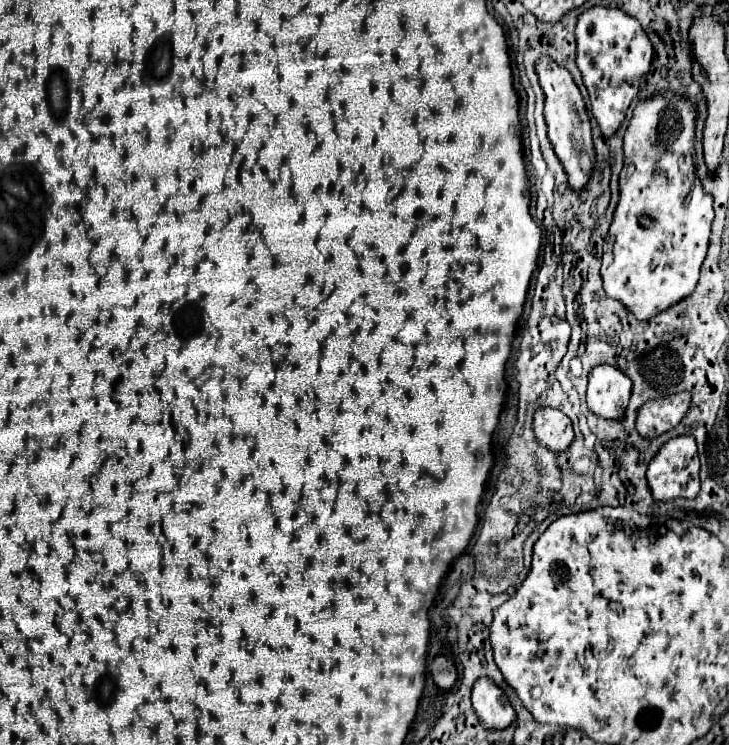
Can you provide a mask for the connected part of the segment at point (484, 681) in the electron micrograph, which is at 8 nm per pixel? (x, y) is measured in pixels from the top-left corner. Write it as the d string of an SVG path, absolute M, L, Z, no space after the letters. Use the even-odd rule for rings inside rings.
M481 677L475 681L471 701L481 723L491 729L505 729L517 719L507 695L489 677Z

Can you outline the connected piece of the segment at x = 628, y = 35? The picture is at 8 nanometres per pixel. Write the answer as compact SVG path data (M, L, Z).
M591 7L577 17L575 25L577 43L577 67L583 75L583 83L591 97L591 111L605 137L611 137L625 119L627 107L633 95L645 85L645 75L649 71L649 61L653 57L653 47L641 23L621 9Z

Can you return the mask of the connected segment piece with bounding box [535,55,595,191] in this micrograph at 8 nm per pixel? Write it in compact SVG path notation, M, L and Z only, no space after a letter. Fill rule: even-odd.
M541 55L535 63L535 71L539 75L539 85L545 93L545 123L547 123L547 137L553 145L553 151L557 159L561 161L565 173L569 175L569 183L573 189L583 189L585 183L591 177L593 163L595 163L595 149L593 149L593 139L591 139L591 123L589 115L583 103L583 97L579 93L579 87L575 85L571 73L557 65L549 55Z

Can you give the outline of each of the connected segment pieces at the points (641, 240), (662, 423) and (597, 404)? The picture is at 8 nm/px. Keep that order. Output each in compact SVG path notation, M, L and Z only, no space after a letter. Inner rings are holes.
M667 91L641 99L625 131L625 167L619 179L619 203L603 247L603 289L609 297L619 299L637 319L653 317L683 297L691 295L699 267L707 255L709 231L713 221L713 197L703 189L695 165L695 103L683 95Z
M675 393L669 397L655 397L645 401L637 411L637 431L641 437L653 439L661 433L673 429L683 415L687 413L691 403L691 393Z
M597 365L589 373L587 405L593 413L619 419L623 417L631 397L631 379L613 365Z

